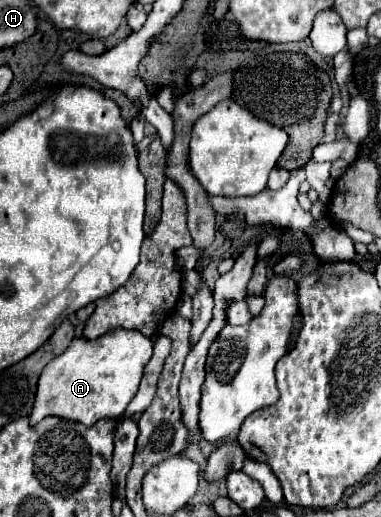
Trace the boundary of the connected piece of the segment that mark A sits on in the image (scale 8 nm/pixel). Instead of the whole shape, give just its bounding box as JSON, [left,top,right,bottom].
[30,329,152,425]

